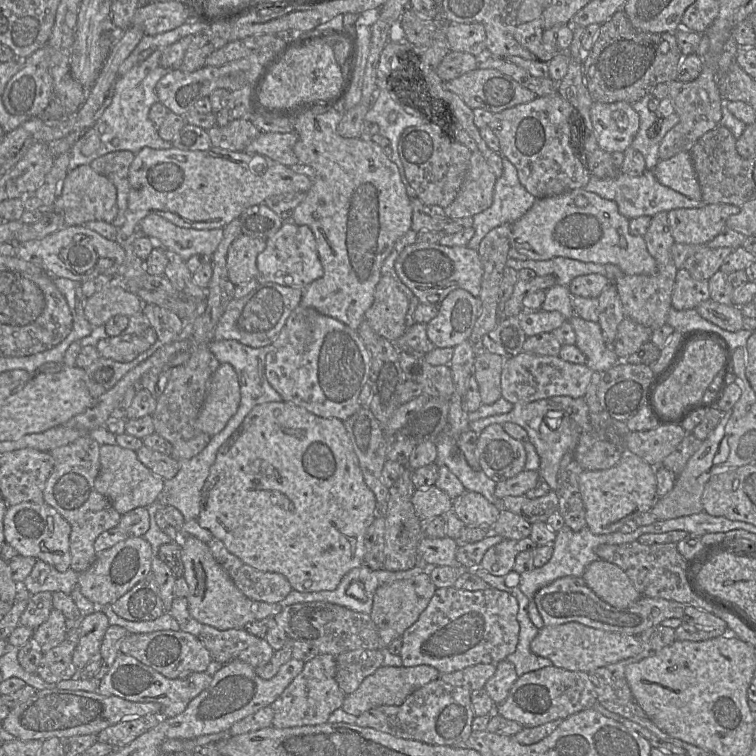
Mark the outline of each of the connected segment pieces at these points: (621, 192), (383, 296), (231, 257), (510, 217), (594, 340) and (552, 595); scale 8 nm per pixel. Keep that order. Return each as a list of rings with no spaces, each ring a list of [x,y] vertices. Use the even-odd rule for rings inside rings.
[[[645,170],[640,176],[628,176],[619,173],[614,178],[600,179],[591,176],[584,187],[587,191],[593,192],[600,197],[614,201],[621,215],[628,219],[640,216],[654,216],[659,212],[669,212],[677,208],[702,208],[707,205],[703,200],[693,200],[683,194],[662,185],[655,178],[652,170]]]
[[[382,275],[374,291],[373,303],[365,312],[365,320],[376,334],[396,342],[407,329],[408,308],[409,300],[393,278]]]
[[[245,234],[239,235],[232,242],[227,253],[227,270],[235,286],[257,279],[257,256],[265,247],[266,240]]]
[[[502,158],[503,173],[494,186],[493,202],[489,208],[473,216],[474,235],[467,246],[478,250],[485,235],[503,224],[513,224],[533,205],[536,198],[520,183],[515,166]]]
[[[572,315],[571,323],[576,334],[576,346],[586,357],[586,366],[592,371],[604,373],[619,361],[614,351],[614,343],[607,344],[598,322],[587,321]]]
[[[565,576],[556,579],[536,592],[534,602],[545,626],[578,622],[605,631],[639,635],[646,629],[660,625],[665,619],[679,618],[682,622],[719,630],[721,635],[729,632],[726,623],[713,613],[674,600],[641,596],[636,602],[627,607],[613,607],[598,597],[588,587],[582,576]]]

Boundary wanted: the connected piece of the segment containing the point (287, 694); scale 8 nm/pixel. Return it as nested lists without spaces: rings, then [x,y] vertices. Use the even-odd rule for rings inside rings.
[[[317,656],[305,663],[303,670],[270,705],[274,712],[272,726],[282,729],[324,724],[332,712],[342,707],[345,696],[335,677],[325,674],[320,657]]]

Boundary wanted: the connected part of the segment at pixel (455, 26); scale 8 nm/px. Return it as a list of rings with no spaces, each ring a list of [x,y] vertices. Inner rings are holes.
[[[446,23],[450,51],[466,52],[476,57],[487,53],[486,31],[481,23]]]

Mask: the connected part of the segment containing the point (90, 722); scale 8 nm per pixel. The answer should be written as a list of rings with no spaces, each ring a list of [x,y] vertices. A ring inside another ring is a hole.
[[[47,688],[37,691],[27,701],[10,709],[1,725],[16,739],[43,741],[51,737],[98,735],[105,728],[122,720],[148,714],[160,717],[161,711],[162,706],[157,702],[133,702],[115,695],[103,696],[98,692]]]

